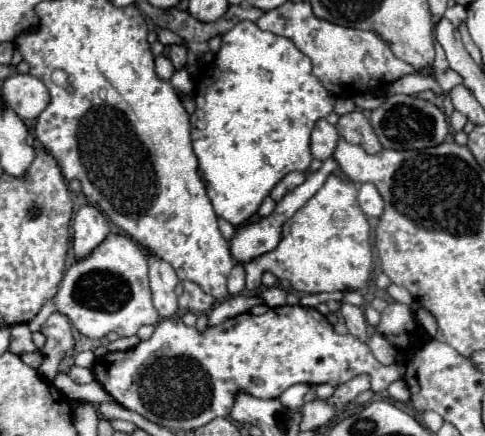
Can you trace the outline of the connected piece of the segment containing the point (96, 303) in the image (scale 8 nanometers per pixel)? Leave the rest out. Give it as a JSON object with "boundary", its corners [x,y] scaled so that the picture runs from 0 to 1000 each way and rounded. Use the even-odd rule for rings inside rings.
{"boundary":[[[225,537],[184,587],[159,596],[146,615],[134,619],[122,670],[89,700],[60,739],[60,752],[68,761],[82,759],[105,716],[134,720],[146,743],[184,775],[208,775],[225,761],[241,761],[245,771],[274,771],[295,743],[324,743],[328,720],[320,716],[311,688],[303,587],[266,541]]]}

